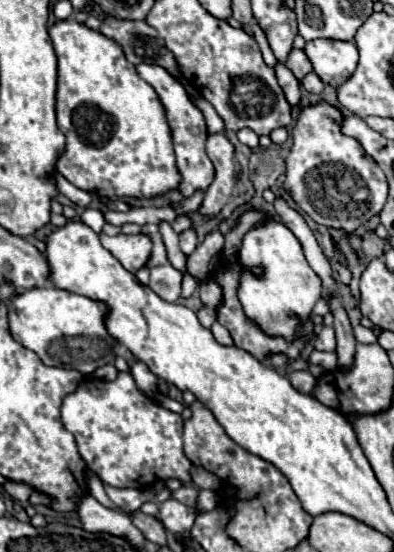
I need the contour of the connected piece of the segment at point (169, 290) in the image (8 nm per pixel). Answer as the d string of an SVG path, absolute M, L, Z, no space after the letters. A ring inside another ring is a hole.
M158 265L150 269L150 283L148 287L160 295L162 299L174 303L180 297L180 283L182 283L182 273L176 271L172 265Z

